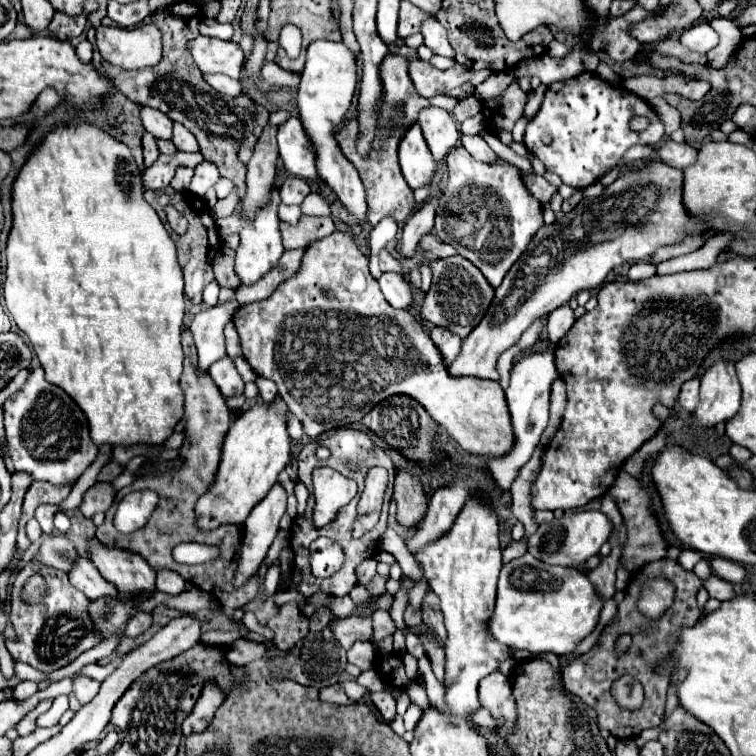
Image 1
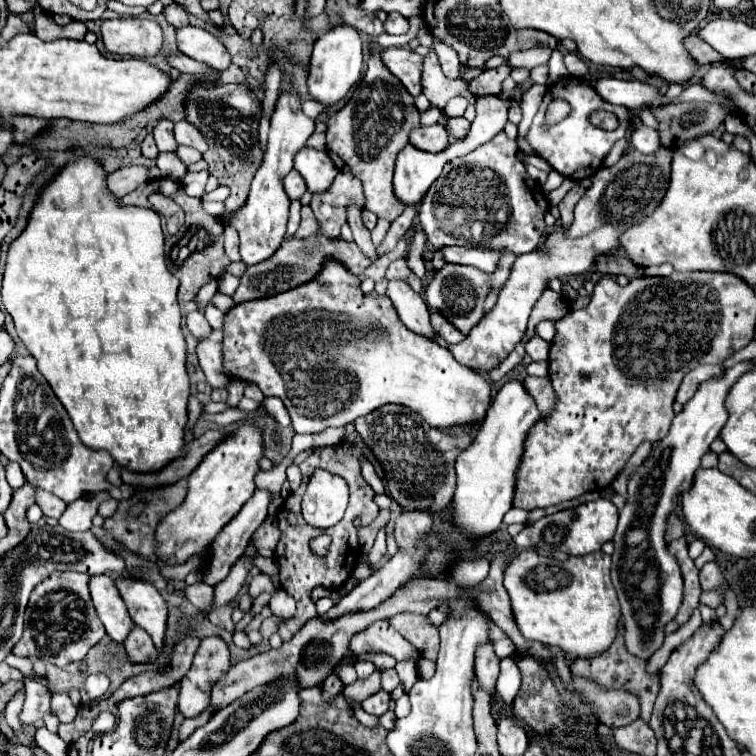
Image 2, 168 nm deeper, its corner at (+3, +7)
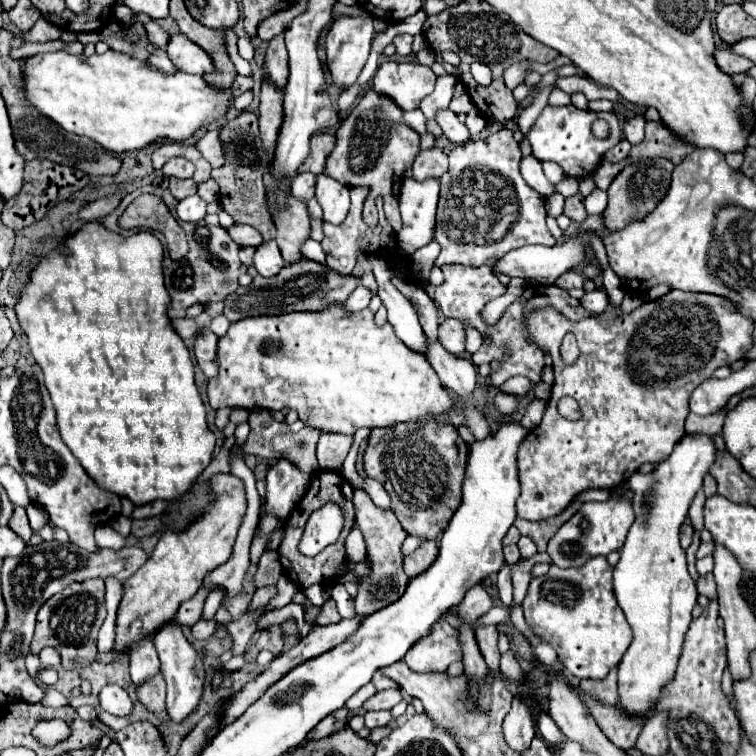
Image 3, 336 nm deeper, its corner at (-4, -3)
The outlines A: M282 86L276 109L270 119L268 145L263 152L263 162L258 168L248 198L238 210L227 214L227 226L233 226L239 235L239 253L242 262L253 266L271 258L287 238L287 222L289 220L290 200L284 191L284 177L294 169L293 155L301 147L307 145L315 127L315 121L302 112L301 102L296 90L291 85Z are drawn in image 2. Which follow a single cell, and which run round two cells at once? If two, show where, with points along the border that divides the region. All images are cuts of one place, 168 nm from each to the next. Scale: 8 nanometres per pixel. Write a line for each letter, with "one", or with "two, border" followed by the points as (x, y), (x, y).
A: one

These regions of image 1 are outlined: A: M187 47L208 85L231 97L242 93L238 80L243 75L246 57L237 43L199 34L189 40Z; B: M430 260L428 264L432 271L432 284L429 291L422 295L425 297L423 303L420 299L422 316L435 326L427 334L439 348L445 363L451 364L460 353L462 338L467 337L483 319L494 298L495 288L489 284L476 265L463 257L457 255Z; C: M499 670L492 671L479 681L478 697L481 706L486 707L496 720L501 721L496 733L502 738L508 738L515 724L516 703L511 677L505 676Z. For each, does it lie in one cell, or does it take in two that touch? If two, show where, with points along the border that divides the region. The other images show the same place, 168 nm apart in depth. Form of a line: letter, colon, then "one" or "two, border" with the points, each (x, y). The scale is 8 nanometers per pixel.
A: two, border (202, 73), (224, 73), (237, 80)
B: two, border (435, 326), (448, 328), (461, 338)
C: one

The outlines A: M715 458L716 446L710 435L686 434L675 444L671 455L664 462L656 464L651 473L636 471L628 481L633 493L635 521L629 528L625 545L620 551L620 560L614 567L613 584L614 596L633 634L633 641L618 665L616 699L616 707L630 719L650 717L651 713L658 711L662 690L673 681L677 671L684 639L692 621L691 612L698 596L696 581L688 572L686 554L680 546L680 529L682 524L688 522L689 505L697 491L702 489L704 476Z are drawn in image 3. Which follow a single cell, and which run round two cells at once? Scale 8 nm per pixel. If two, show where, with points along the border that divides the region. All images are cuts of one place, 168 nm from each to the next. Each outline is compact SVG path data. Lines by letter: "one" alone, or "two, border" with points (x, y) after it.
A: one

